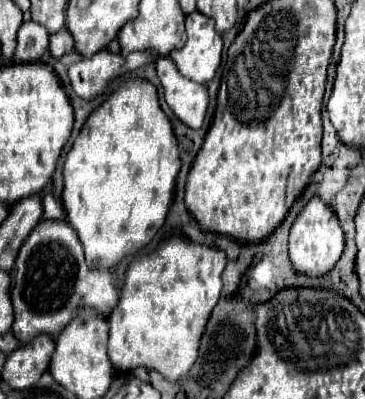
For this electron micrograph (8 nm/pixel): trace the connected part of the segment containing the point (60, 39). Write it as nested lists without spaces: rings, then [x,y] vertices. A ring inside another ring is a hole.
[[[61,28],[59,32],[49,36],[49,52],[51,52],[51,56],[61,58],[71,50],[73,50],[73,38],[65,28]]]

